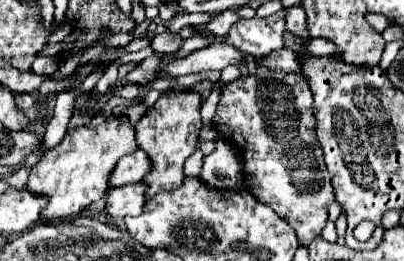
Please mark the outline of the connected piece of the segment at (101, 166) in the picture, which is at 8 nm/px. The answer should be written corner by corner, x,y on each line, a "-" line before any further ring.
108,119
98,127
78,127
64,135
62,143
46,151
40,161
32,167
26,191
34,195
48,197
48,205
40,213
40,221
60,221
64,215
76,217
90,203
98,201
108,189
108,171
114,169
118,157
138,149
134,139
134,129
130,123
118,123

